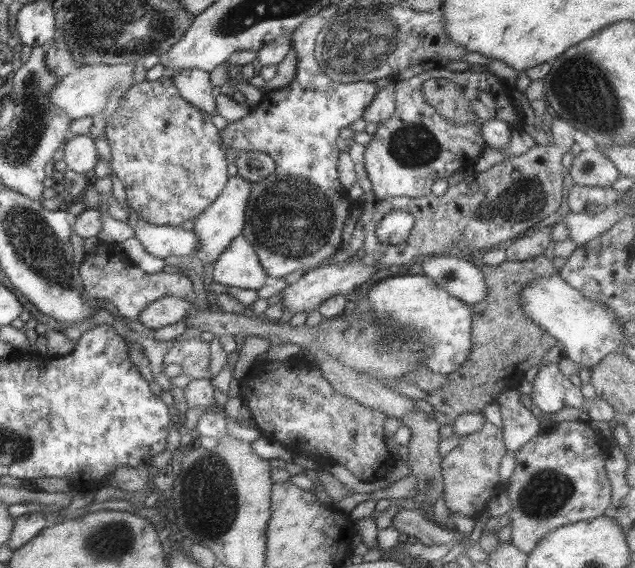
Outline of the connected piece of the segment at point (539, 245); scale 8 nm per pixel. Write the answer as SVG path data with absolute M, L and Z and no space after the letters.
M550 227L534 230L530 235L519 237L507 246L505 251L505 261L521 262L529 260L537 255L542 255L549 246Z

